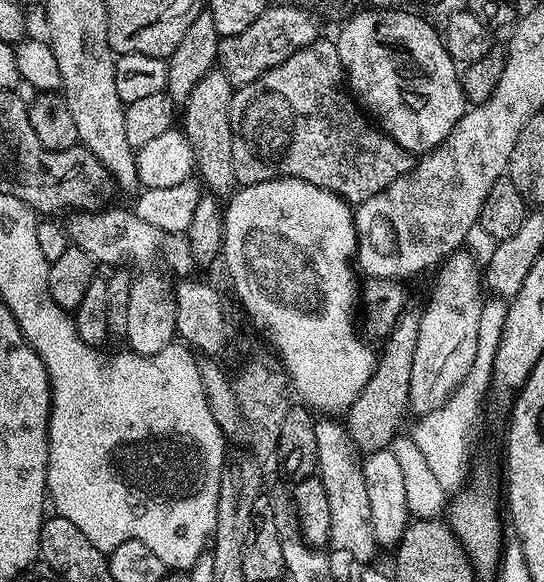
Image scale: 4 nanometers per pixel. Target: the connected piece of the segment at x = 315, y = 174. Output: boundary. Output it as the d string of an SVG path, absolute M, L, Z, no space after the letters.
M320 36L309 46L282 60L282 64L258 76L258 80L235 87L228 111L237 183L253 186L275 178L301 178L334 192L349 204L359 204L408 174L414 165L413 155L402 149L379 125L368 126L369 119L360 118L361 107L342 85L344 81L344 65L340 62L335 41L328 39L327 42L324 36Z

